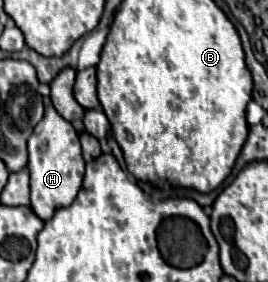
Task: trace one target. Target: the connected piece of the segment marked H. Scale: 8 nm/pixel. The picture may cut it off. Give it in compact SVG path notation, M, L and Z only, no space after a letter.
M53 104L45 106L45 116L29 138L27 168L31 172L31 208L41 220L49 220L55 214L55 208L69 206L81 190L85 162L81 156L79 136L75 128L53 108Z

